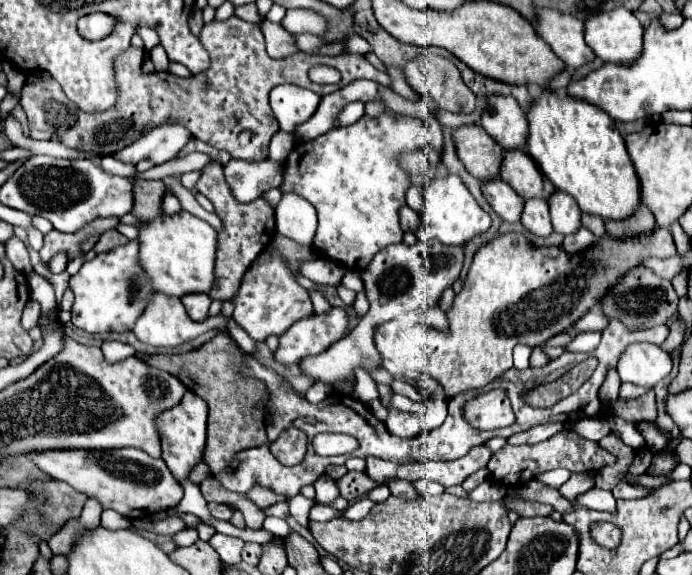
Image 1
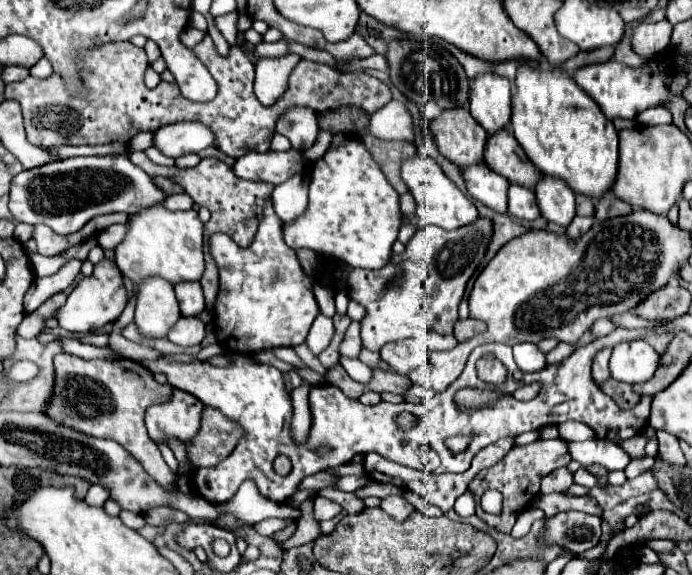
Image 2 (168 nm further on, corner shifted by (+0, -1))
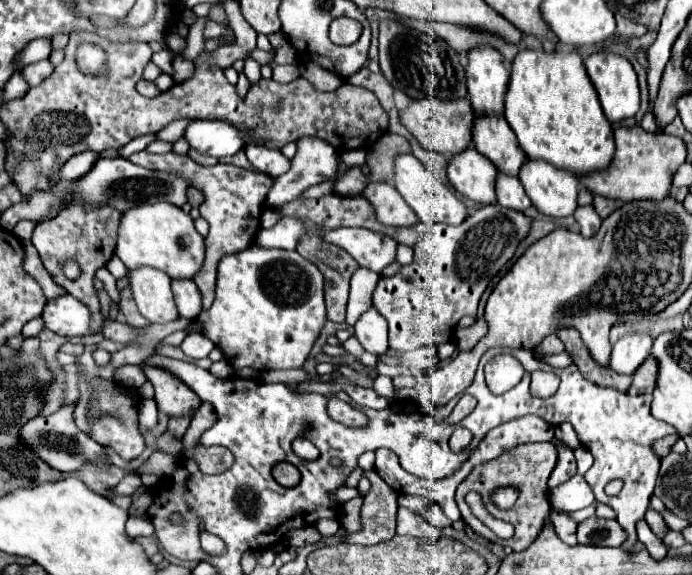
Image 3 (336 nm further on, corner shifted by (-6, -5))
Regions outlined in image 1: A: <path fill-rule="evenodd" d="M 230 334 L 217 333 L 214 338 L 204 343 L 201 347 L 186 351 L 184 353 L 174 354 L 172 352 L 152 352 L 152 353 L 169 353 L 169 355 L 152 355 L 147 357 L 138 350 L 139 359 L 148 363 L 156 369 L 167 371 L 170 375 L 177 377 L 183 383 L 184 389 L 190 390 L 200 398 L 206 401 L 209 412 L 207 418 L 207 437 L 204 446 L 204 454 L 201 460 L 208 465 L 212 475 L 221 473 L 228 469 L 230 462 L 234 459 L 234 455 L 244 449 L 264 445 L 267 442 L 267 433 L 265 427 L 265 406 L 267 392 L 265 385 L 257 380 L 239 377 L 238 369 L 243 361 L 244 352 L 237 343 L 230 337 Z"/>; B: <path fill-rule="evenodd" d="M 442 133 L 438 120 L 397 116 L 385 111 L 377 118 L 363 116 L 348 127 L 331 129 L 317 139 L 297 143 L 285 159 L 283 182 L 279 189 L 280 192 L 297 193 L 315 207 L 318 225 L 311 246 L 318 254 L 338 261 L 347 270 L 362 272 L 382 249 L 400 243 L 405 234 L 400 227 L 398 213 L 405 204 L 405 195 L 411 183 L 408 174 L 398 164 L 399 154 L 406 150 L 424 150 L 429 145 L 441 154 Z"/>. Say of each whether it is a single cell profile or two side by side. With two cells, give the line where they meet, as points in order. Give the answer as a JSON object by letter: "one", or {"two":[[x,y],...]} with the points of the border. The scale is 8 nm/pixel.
{"A":"one","B":"one"}

